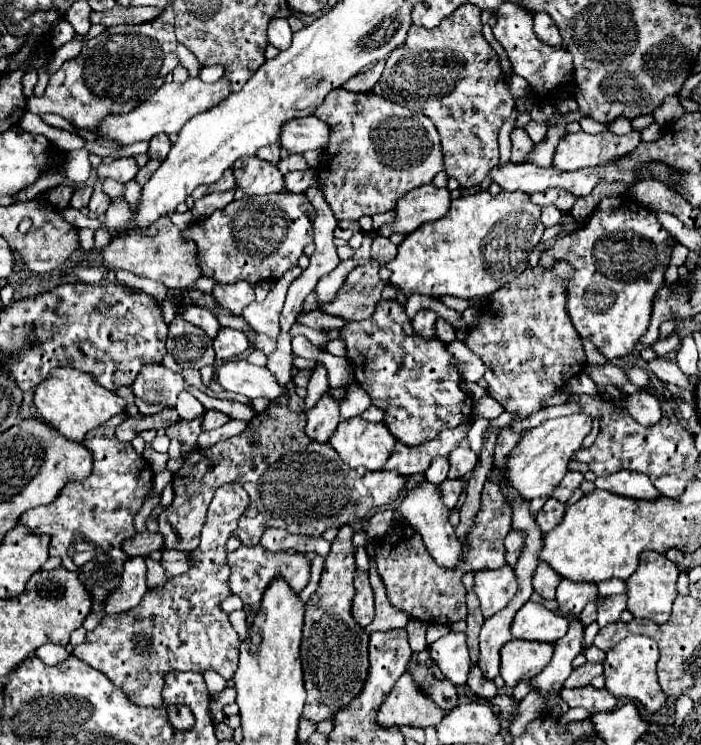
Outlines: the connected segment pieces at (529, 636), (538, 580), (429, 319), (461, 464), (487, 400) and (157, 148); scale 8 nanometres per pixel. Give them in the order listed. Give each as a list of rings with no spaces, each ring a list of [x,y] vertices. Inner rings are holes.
[[[526,602],[514,616],[512,636],[520,640],[536,640],[556,644],[568,632],[568,620],[538,602]]]
[[[544,562],[538,564],[536,572],[534,572],[534,578],[532,578],[532,584],[534,584],[534,592],[538,592],[544,600],[554,600],[556,596],[556,586],[560,584],[560,576]]]
[[[420,310],[414,320],[412,320],[412,326],[414,330],[422,336],[422,338],[432,338],[434,336],[434,324],[436,324],[436,312],[432,310]]]
[[[456,448],[450,456],[450,472],[448,472],[448,478],[462,478],[464,474],[468,474],[474,464],[478,462],[478,456],[472,448]]]
[[[484,396],[474,402],[474,418],[492,420],[492,418],[498,418],[502,412],[504,412],[504,406],[498,404],[492,396]]]
[[[158,134],[154,136],[154,140],[150,140],[150,150],[148,150],[148,158],[150,160],[166,160],[166,154],[170,150],[170,140],[166,134]]]

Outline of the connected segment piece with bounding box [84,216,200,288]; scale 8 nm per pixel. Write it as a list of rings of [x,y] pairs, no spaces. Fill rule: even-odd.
[[[160,216],[154,224],[150,224],[150,228],[142,231],[130,228],[130,236],[118,236],[118,240],[110,240],[102,250],[86,250],[84,256],[88,266],[128,270],[140,278],[158,280],[166,288],[188,288],[200,276],[196,264],[196,244],[192,240],[184,240],[182,232],[170,222],[168,216]]]

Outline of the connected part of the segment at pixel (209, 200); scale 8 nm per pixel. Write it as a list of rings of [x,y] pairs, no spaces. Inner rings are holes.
[[[230,190],[230,192],[212,192],[212,194],[202,196],[200,200],[194,202],[194,208],[192,208],[194,218],[210,216],[210,212],[214,212],[218,208],[224,208],[226,204],[230,204],[234,200],[234,192],[236,190]]]

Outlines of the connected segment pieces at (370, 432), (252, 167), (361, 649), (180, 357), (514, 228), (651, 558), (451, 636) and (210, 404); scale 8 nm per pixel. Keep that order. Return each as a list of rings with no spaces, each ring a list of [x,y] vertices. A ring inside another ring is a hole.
[[[360,416],[340,420],[330,438],[330,444],[342,462],[350,464],[350,468],[364,466],[368,470],[380,470],[384,466],[394,450],[394,442],[394,436],[382,422],[368,422]]]
[[[246,156],[234,164],[236,186],[248,196],[256,194],[282,194],[288,192],[284,176],[270,162],[260,160],[258,156]]]
[[[342,526],[338,536],[332,542],[332,550],[326,558],[324,572],[320,578],[318,590],[306,602],[304,616],[304,636],[302,636],[302,664],[304,664],[304,686],[308,692],[302,718],[318,724],[326,718],[336,716],[358,692],[362,692],[362,684],[366,684],[368,676],[368,642],[370,634],[354,620],[350,612],[350,604],[354,600],[354,530],[350,526]]]
[[[180,316],[170,322],[166,348],[182,368],[200,370],[204,366],[212,366],[216,356],[212,340],[198,326],[184,322]]]
[[[482,190],[472,196],[460,196],[452,200],[446,216],[426,222],[422,224],[422,228],[416,228],[414,232],[406,234],[404,242],[398,246],[398,256],[386,264],[392,270],[390,282],[400,286],[406,296],[414,292],[432,298],[444,294],[458,296],[458,298],[488,296],[528,268],[530,252],[540,242],[542,234],[544,228],[540,220],[540,208],[530,200],[528,194],[508,192],[508,190],[500,190],[500,194],[492,194],[490,190]]]
[[[652,550],[642,552],[638,570],[626,580],[626,584],[628,584],[628,592],[626,592],[626,596],[628,596],[628,610],[636,618],[646,618],[646,620],[664,624],[670,618],[672,602],[678,596],[678,590],[676,590],[678,574],[680,574],[680,570],[676,568],[676,564],[670,562],[664,554],[658,554],[658,552],[652,552]]]
[[[448,632],[446,636],[430,644],[428,652],[436,660],[442,674],[454,686],[466,684],[470,672],[470,658],[468,658],[468,644],[464,632]]]
[[[188,382],[184,384],[184,390],[186,390],[186,392],[190,392],[192,396],[196,396],[196,400],[204,404],[204,408],[216,408],[216,404],[220,404],[220,398],[210,398],[208,394],[204,394],[202,390],[198,390],[198,388],[190,386]]]

